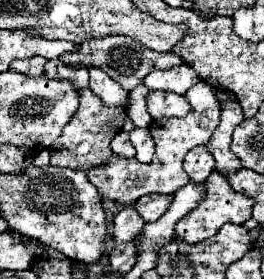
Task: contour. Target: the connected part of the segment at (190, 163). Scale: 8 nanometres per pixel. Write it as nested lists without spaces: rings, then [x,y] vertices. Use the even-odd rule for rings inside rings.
[[[197,146],[197,148],[187,152],[187,156],[183,160],[183,170],[189,174],[191,182],[201,184],[215,170],[215,160],[205,150],[205,146]]]

